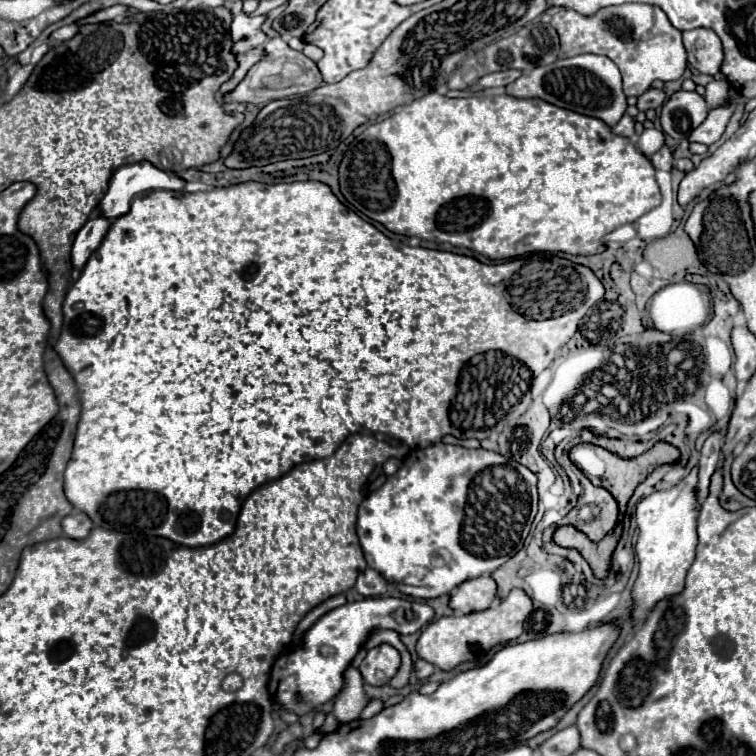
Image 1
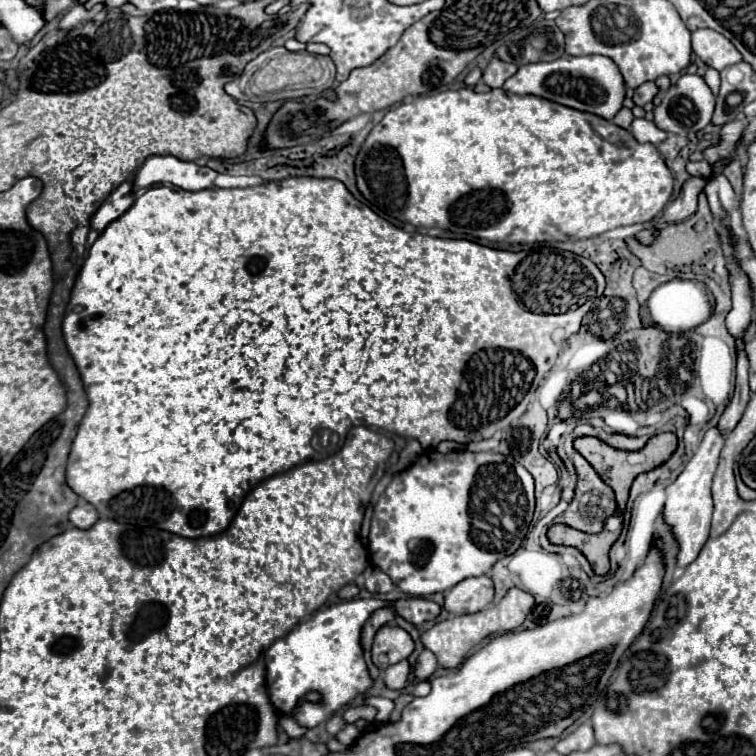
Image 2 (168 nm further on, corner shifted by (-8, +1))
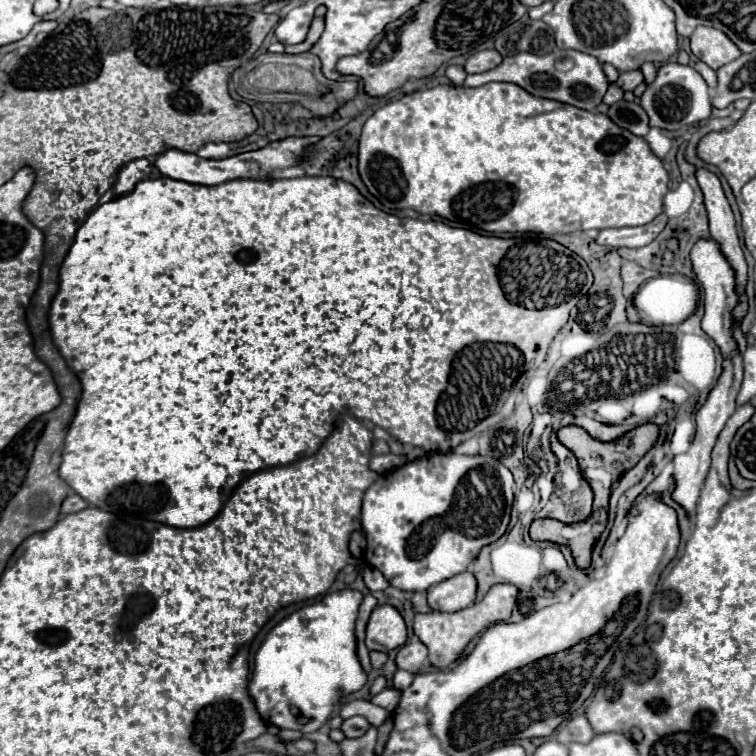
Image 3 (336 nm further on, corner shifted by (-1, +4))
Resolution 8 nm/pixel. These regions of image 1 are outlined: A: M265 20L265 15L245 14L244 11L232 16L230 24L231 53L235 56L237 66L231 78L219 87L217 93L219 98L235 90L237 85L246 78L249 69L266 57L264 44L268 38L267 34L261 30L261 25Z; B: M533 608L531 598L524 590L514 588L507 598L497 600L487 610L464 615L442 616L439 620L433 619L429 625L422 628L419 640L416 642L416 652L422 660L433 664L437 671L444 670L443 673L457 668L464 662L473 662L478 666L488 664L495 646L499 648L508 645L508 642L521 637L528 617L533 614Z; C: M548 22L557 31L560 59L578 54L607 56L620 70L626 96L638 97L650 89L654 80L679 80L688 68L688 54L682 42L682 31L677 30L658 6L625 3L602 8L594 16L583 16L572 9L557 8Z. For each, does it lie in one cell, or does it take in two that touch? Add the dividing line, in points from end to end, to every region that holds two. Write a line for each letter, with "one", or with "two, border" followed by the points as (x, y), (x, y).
A: one
B: one
C: one

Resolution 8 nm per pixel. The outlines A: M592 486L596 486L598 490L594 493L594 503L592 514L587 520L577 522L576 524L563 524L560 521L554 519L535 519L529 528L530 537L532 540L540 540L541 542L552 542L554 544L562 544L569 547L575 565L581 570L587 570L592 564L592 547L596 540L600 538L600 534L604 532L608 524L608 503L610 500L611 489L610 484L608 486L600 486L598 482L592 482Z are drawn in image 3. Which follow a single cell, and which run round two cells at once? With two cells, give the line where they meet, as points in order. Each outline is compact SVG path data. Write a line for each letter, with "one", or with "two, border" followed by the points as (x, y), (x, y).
A: one

